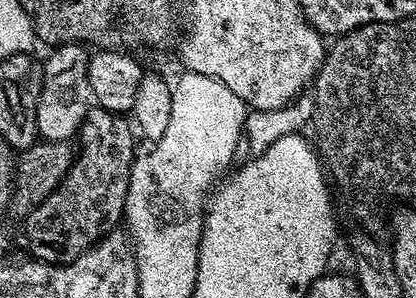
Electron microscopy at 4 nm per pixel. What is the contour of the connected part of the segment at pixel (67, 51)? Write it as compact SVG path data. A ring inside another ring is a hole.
M82 44L61 45L50 50L42 62L43 82L35 108L35 132L45 141L71 141L83 126L85 115L93 107L89 75L88 50Z

